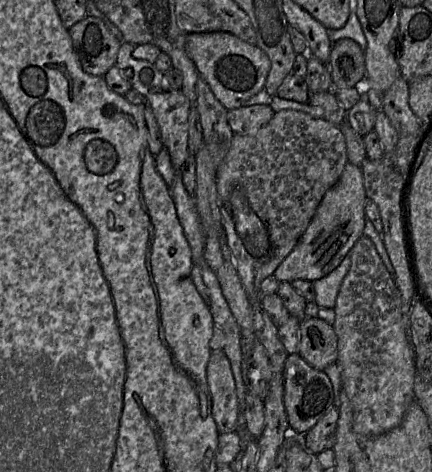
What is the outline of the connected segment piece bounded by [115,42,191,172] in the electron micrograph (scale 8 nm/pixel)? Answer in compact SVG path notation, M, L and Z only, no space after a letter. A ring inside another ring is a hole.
M128 42L122 43L115 66L121 71L133 70L133 76L129 79L131 88L142 94L150 103L160 128L163 148L167 149L171 163L178 172L189 155L188 138L191 102L181 90L168 88L164 73L156 68L155 63L134 58L133 51L135 46Z

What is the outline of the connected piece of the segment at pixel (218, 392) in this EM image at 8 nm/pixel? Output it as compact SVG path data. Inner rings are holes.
M224 351L211 353L207 364L207 383L219 434L235 431L239 403L231 365Z

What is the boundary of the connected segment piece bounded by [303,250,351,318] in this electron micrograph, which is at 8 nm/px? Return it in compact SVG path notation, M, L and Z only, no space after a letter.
M351 250L347 253L340 265L327 276L313 282L315 289L314 302L307 302L304 317L318 318L320 308L333 308L342 282L351 266Z

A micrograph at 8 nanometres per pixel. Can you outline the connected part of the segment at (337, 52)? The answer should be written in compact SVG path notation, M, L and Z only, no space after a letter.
M342 38L333 45L329 64L335 88L352 88L365 78L364 52L360 45L350 38Z

